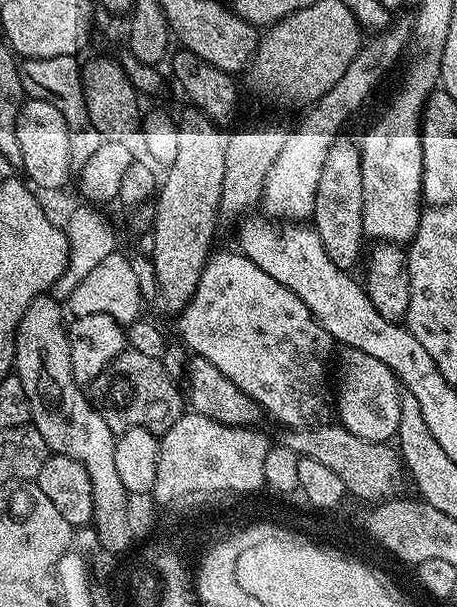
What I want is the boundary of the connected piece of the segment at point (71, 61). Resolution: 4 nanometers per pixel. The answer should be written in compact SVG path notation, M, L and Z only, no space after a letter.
M76 55L49 56L48 58L24 58L19 62L21 83L27 98L45 100L65 116L65 124L69 128L69 152L71 161L82 164L101 148L105 135L93 124L89 116L89 108L85 104L83 91L83 66Z

